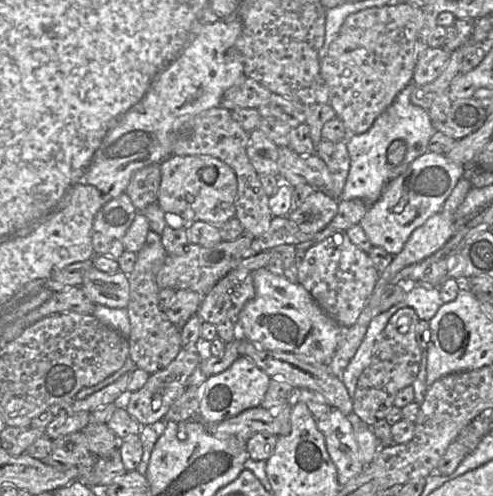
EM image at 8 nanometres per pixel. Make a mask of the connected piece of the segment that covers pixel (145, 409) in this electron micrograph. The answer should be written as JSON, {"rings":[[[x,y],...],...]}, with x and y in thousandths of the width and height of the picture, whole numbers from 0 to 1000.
{"rings":[[[398,700],[369,702],[357,722],[335,744],[306,754],[284,786],[264,794],[256,821],[260,835],[288,859],[306,859],[329,847],[367,794],[381,760],[404,740],[406,730],[408,722],[398,708]]]}

